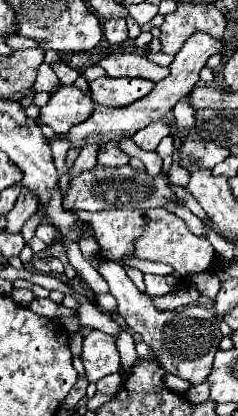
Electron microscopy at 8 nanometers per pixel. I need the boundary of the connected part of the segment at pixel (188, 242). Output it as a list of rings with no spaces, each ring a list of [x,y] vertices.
[[[165,208],[147,210],[147,228],[141,238],[135,240],[135,256],[143,260],[163,262],[175,268],[175,278],[187,278],[199,270],[207,272],[213,264],[215,250],[207,238],[197,238],[189,232],[187,224]]]

